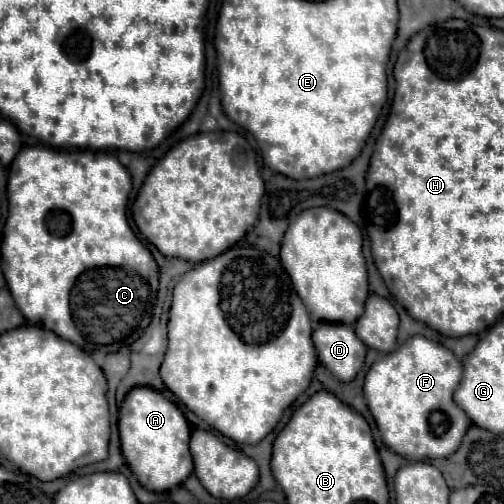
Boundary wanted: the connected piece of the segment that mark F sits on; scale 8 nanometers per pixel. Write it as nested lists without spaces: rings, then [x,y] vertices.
[[[414,335],[406,339],[396,351],[384,355],[380,361],[376,361],[364,379],[364,397],[368,403],[368,409],[380,429],[382,441],[398,455],[418,461],[418,459],[438,459],[438,457],[450,457],[458,447],[460,441],[470,427],[470,419],[466,413],[452,401],[452,393],[456,391],[462,377],[462,363],[454,357],[450,349],[444,345],[426,339],[422,335]]]

